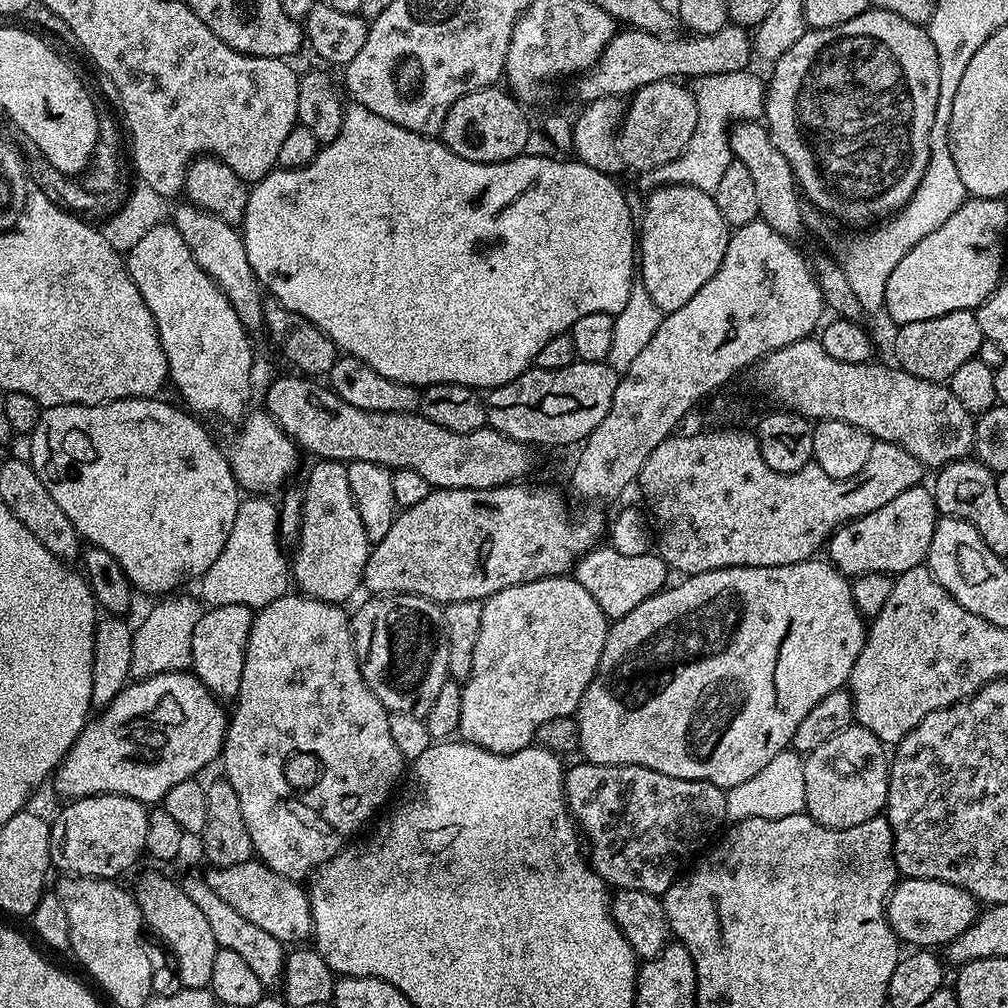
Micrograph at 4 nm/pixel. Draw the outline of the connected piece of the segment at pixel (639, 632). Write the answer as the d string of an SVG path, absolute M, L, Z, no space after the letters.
M813 558L811 560L803 560L797 564L787 564L786 566L758 566L757 568L719 568L718 570L710 570L709 572L697 572L689 575L681 584L673 583L671 586L665 587L664 591L656 593L655 596L646 598L646 602L642 602L638 606L634 606L634 610L630 610L630 614L626 614L620 620L611 621L608 637L606 638L606 646L602 646L602 658L598 662L598 668L594 674L594 678L580 699L580 705L575 710L574 719L578 726L578 742L580 743L579 751L584 752L583 759L589 764L625 764L626 766L642 766L650 770L658 770L658 774L670 774L670 778L686 778L687 780L705 780L714 786L725 790L738 786L742 782L746 782L746 778L754 778L754 774L758 774L758 770L762 770L764 766L779 752L785 751L791 745L794 738L794 730L798 730L798 722L802 722L802 718L806 718L806 714L810 714L813 706L818 706L818 702L822 702L822 698L826 698L826 694L830 694L834 690L844 688L848 682L848 676L852 673L854 662L858 662L858 654L862 654L862 646L866 635L866 620L861 616L860 611L854 606L854 598L852 597L852 585L849 577L845 576L834 567L827 559Z

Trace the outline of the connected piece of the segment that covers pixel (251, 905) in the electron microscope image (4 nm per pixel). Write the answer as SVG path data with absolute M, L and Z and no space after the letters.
M253 858L238 866L212 868L207 873L208 885L222 897L229 906L234 906L246 922L274 934L285 946L300 946L312 934L312 907L303 883L286 878Z

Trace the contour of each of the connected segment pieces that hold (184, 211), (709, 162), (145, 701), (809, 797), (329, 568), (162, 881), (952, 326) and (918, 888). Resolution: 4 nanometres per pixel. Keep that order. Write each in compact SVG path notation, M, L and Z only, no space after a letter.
M183 202L173 210L171 223L175 224L178 234L182 234L182 242L190 246L194 254L194 262L206 270L209 278L226 294L230 306L242 318L245 328L258 330L264 328L264 300L262 285L256 279L254 270L250 266L250 258L246 258L246 246L243 235L233 225L227 224L222 218L202 210L196 204Z
M745 70L695 77L691 81L690 92L696 98L698 110L694 134L690 134L686 150L682 150L682 154L674 158L674 162L667 164L662 175L669 184L685 184L703 192L715 193L722 173L734 158L728 141L730 125L742 120L759 121L763 117L766 84L763 79L759 80L752 70Z
M185 670L182 672L167 672L166 674L154 674L143 678L133 679L124 685L118 695L109 702L108 706L99 714L93 715L85 724L84 728L78 734L78 738L74 742L72 749L64 755L64 761L57 766L54 775L51 777L50 784L56 787L56 792L61 796L61 801L81 800L87 796L129 796L135 800L139 800L145 806L155 805L157 802L163 801L164 796L170 790L170 786L178 786L178 782L186 782L187 780L199 777L200 771L207 764L212 764L221 759L224 750L224 735L228 733L229 713L224 712L225 705L217 700L211 692L206 690L206 686L195 674Z
M853 722L846 730L838 730L834 738L822 742L813 752L803 757L805 766L805 806L803 811L823 828L853 828L881 815L888 803L888 769L890 756L885 744L870 730Z
M317 459L316 464L308 472L308 481L305 482L304 488L302 487L302 499L300 501L300 534L294 541L294 547L296 547L296 553L290 556L290 576L303 595L314 598L315 600L321 600L327 604L339 604L343 605L344 600L348 600L356 591L361 591L364 583L364 571L366 570L366 562L368 561L368 554L370 551L370 541L366 534L366 526L362 526L362 518L358 518L358 510L356 509L356 503L354 498L350 494L350 474L348 473L348 464L343 460L322 460Z
M148 872L134 887L136 904L145 925L148 924L168 943L172 951L176 973L185 988L208 988L214 974L214 958L218 951L214 942L214 933L206 923L202 910L190 898L186 898L183 887L156 872Z
M958 310L922 322L901 324L895 331L896 337L892 340L892 348L896 351L895 363L918 378L937 382L951 381L954 370L958 370L962 362L977 359L981 355L980 344L985 343L978 318L972 310Z
M901 879L888 895L888 921L896 931L896 939L920 950L936 950L946 946L976 921L978 901L966 890L941 880Z

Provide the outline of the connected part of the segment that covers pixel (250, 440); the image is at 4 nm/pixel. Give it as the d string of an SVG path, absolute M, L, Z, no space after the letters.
M266 410L259 411L249 411L243 417L240 433L233 438L232 449L229 447L226 452L236 483L248 494L268 494L271 488L286 483L288 476L295 474L302 457L301 449L285 434L282 426L278 426L275 418Z

